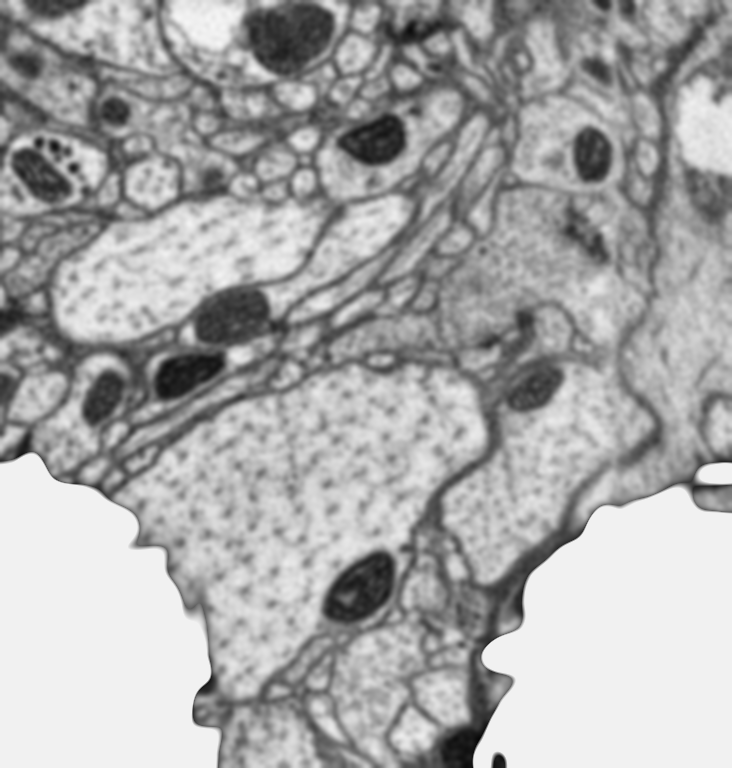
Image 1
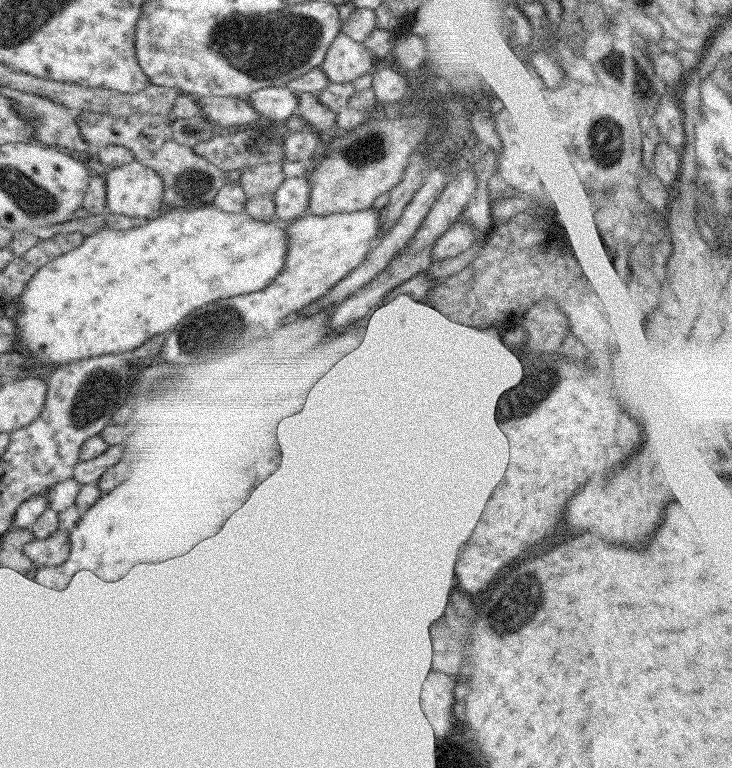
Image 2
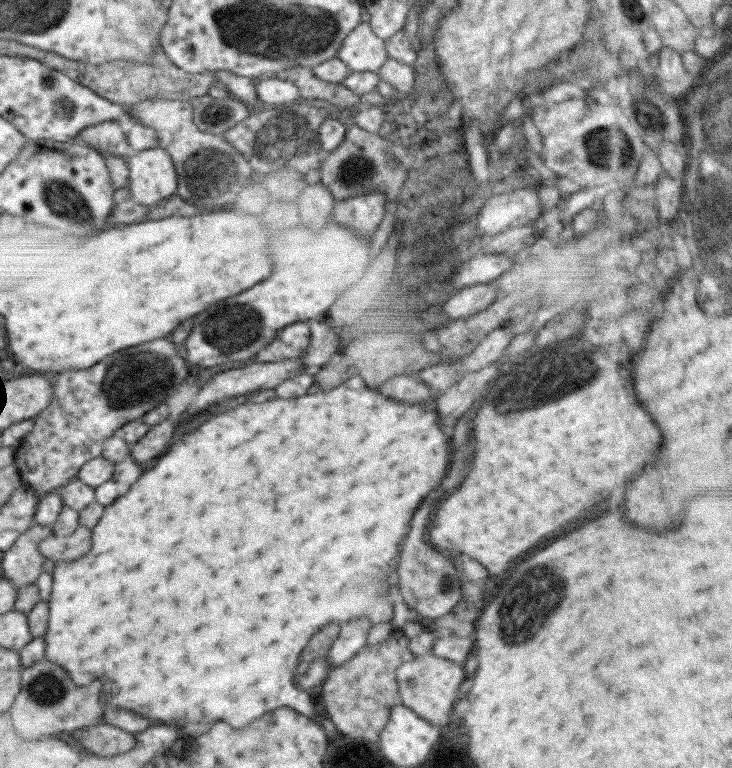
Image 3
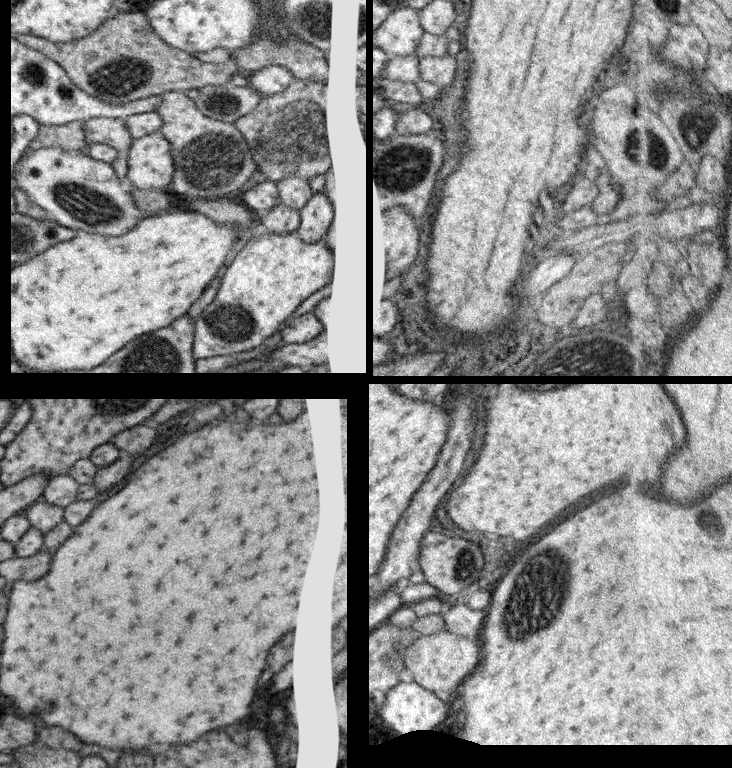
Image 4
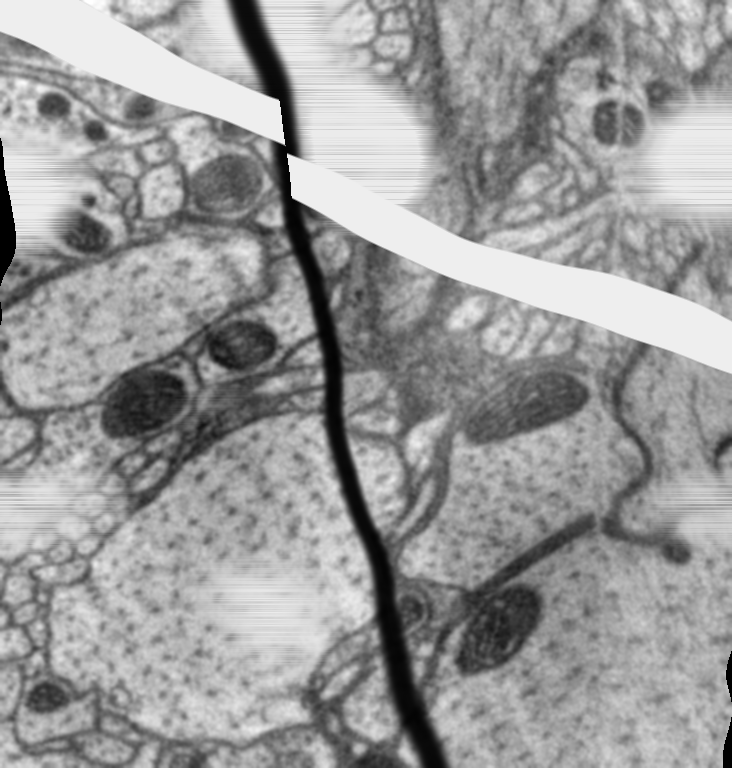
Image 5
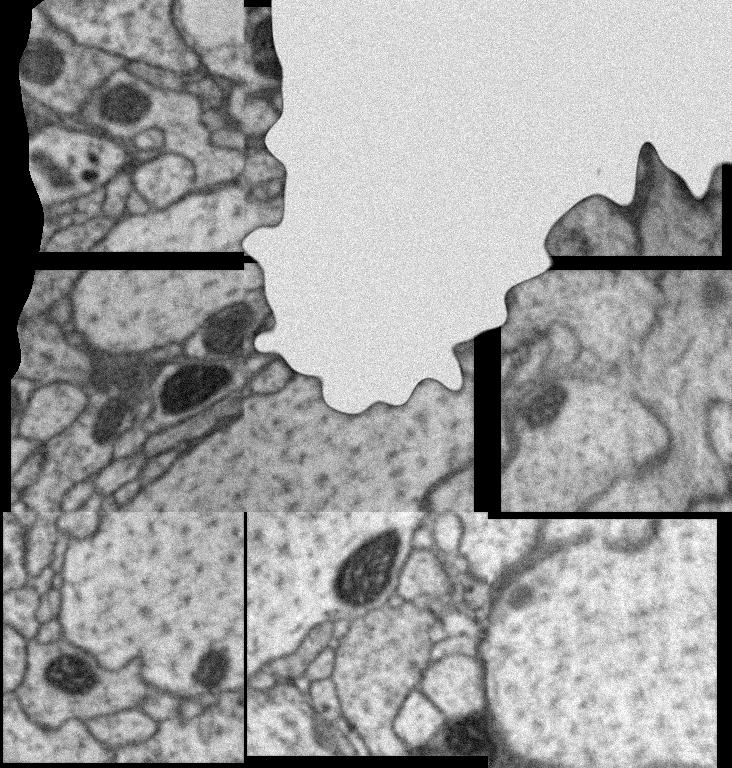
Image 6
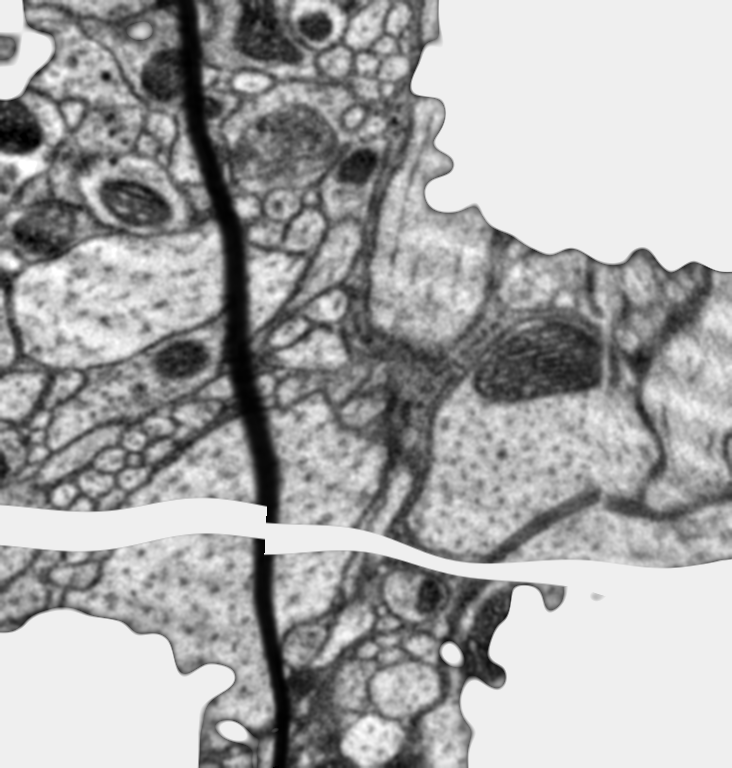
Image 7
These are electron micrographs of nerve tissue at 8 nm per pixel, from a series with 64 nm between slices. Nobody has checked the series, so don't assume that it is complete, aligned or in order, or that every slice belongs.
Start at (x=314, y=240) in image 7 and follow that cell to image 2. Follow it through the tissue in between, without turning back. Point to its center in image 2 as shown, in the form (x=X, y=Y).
(x=291, y=199)

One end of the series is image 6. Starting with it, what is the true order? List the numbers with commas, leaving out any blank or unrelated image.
6, 1, 2, 3, 5, 4, 7

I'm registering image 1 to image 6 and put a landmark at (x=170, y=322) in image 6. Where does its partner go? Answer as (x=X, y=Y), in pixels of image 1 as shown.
(x=159, y=309)

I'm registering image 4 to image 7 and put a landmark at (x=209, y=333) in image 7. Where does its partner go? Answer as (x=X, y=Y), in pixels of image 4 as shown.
(x=177, y=335)

